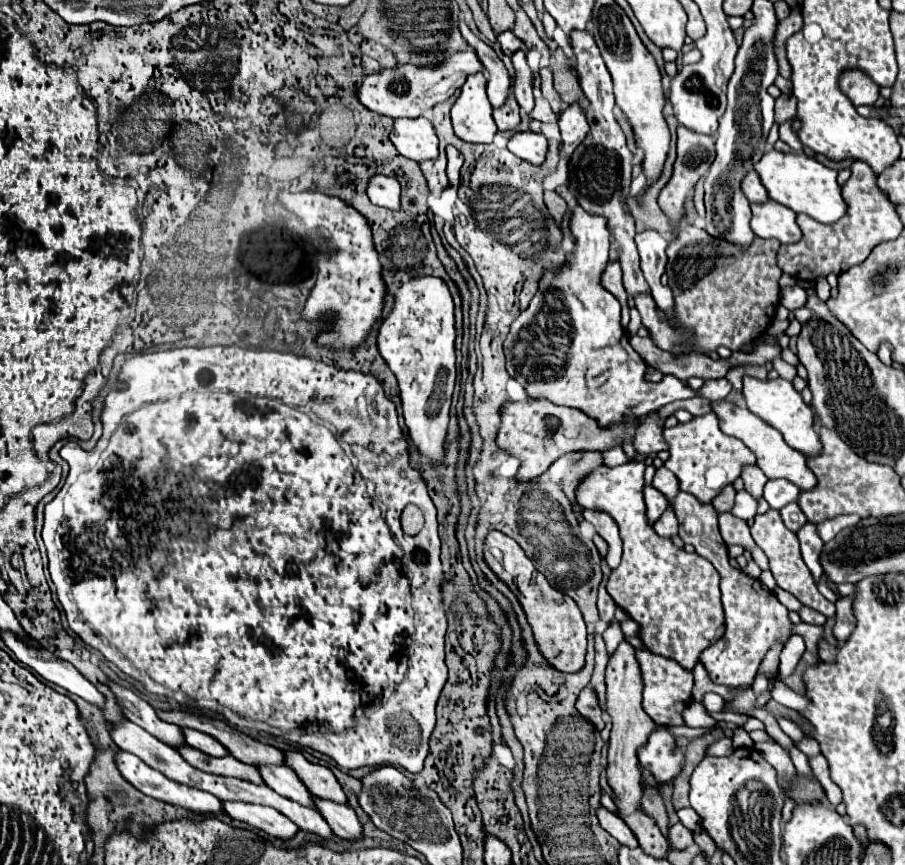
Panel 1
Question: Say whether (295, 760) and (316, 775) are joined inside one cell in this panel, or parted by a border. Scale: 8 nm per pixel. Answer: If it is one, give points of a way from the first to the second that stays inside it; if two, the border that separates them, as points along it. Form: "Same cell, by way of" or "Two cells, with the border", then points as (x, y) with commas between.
Same cell, by way of (306, 770)

